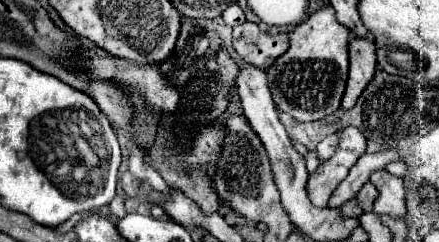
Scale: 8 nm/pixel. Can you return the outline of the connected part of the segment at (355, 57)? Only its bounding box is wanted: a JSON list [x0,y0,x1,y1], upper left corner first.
[341,36,375,110]

